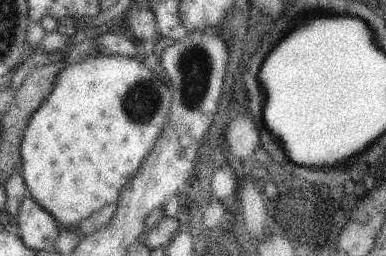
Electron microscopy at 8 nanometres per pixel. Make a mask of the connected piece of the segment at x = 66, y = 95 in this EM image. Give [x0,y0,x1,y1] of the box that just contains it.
[21,55,172,228]

